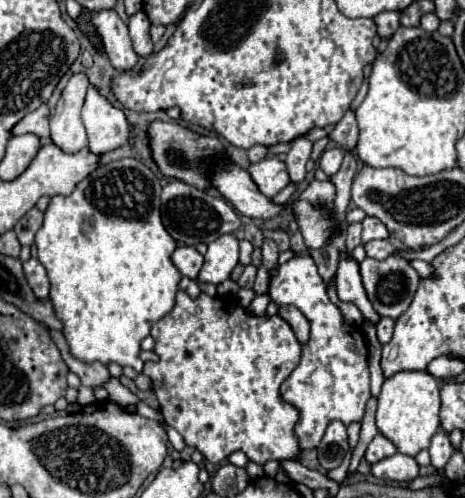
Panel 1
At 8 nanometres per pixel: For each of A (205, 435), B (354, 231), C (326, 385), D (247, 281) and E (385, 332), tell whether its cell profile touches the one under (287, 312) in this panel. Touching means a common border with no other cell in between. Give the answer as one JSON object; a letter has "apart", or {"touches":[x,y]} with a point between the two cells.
{"A":{"touches":[290,327]},"B":"apart","C":{"touches":[303,315]},"D":"apart","E":"apart"}

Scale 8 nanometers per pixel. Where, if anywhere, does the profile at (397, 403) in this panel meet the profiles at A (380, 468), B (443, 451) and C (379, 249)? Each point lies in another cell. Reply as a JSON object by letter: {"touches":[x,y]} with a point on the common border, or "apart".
{"A":{"touches":[405,454]},"B":{"touches":[431,438]},"C":"apart"}

